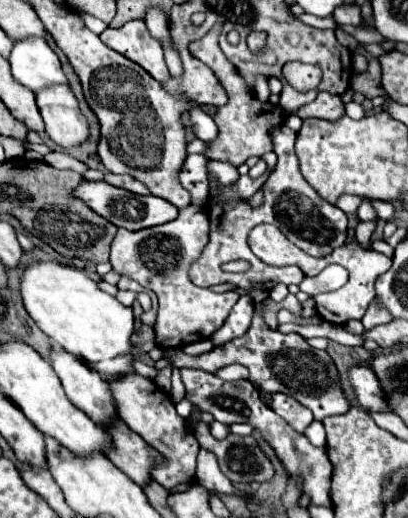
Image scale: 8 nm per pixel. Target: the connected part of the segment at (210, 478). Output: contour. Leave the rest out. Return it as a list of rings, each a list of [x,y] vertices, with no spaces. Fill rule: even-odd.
[[[205,449],[199,451],[195,479],[199,485],[203,485],[207,491],[213,491],[213,493],[231,495],[235,491],[235,487],[223,477],[221,469],[217,467],[217,459],[213,455],[209,455],[209,451],[205,451]]]

